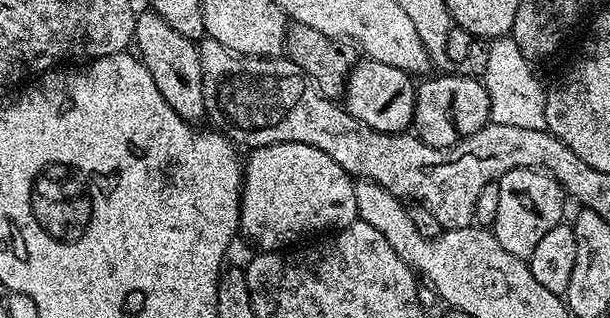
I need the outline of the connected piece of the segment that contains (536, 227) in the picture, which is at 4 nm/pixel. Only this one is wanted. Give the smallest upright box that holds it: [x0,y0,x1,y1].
[493,167,564,260]

